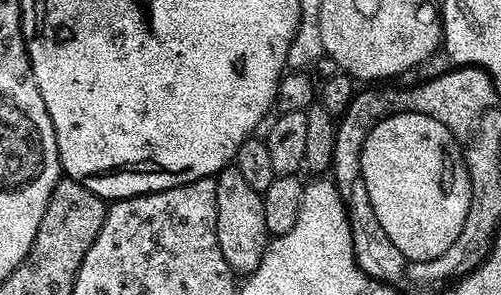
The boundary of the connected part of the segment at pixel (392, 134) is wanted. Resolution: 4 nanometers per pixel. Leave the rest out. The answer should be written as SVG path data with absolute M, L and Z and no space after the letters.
M395 112L367 129L360 145L360 178L369 194L370 206L378 214L382 230L394 242L405 261L429 260L446 254L462 234L466 214L472 197L471 179L468 176L460 146L455 138L434 118L417 112Z

